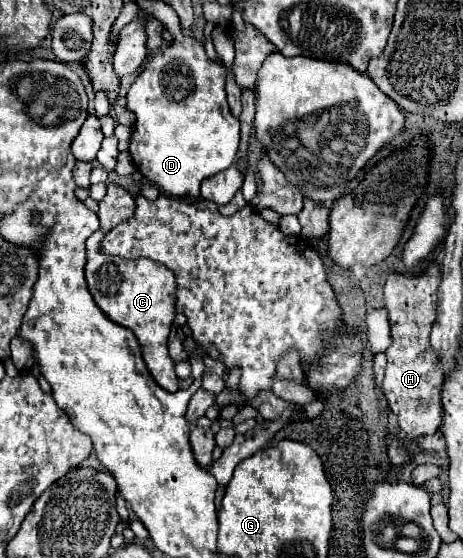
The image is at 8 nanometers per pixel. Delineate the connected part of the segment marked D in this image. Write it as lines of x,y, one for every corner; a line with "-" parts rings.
181,31
171,33
173,43
165,51
151,55
127,91
127,109
137,117
129,153
139,173
161,187
171,197
199,197
199,185
203,179
221,173
235,163
239,147
239,121
231,115
225,97
227,69
219,61
211,61
203,49
203,43

